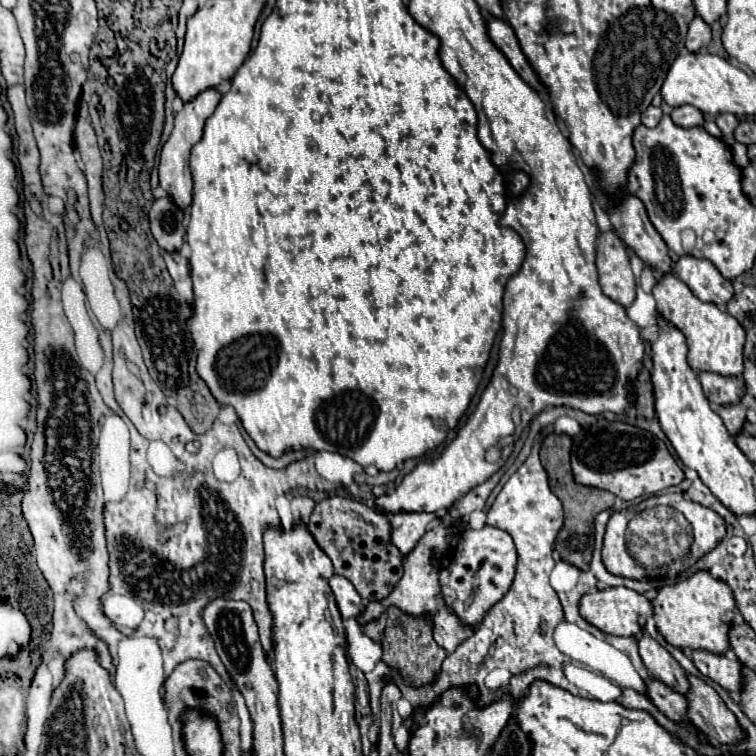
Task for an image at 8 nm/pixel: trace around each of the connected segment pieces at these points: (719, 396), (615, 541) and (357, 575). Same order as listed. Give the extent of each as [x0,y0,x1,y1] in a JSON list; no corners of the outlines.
[[698,373,744,405],[602,509,646,581],[308,495,404,601]]

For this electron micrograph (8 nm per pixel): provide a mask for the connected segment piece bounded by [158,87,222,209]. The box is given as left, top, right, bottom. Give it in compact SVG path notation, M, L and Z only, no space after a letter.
M210 87L202 93L198 93L192 101L184 103L184 107L178 111L176 119L174 119L174 129L172 135L168 137L168 141L162 147L160 153L160 165L158 165L158 173L160 173L160 185L168 191L168 195L172 195L172 199L176 199L176 205L186 209L192 201L192 175L190 175L190 167L188 167L188 159L190 159L190 149L194 147L194 143L198 143L202 139L202 129L204 129L204 119L208 119L212 115L212 111L216 109L218 101L220 101L220 91L216 87Z

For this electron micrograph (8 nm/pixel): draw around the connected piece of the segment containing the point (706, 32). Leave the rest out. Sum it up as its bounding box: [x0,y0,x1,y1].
[686,15,712,51]

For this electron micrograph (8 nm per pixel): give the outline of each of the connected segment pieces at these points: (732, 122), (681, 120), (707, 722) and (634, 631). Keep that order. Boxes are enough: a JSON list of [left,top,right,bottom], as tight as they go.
[[716,113,738,147],[672,105,704,127],[688,675,746,745],[580,587,652,637]]

